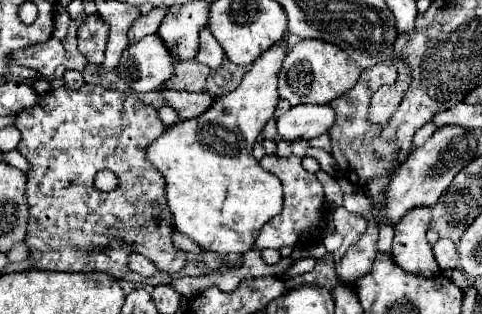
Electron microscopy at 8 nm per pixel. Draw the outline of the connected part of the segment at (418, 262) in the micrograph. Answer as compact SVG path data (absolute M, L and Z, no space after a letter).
M415 208L415 212L407 212L407 216L403 216L403 220L395 226L393 260L409 274L435 278L439 276L439 266L433 258L431 244L425 238L429 220L429 208Z

